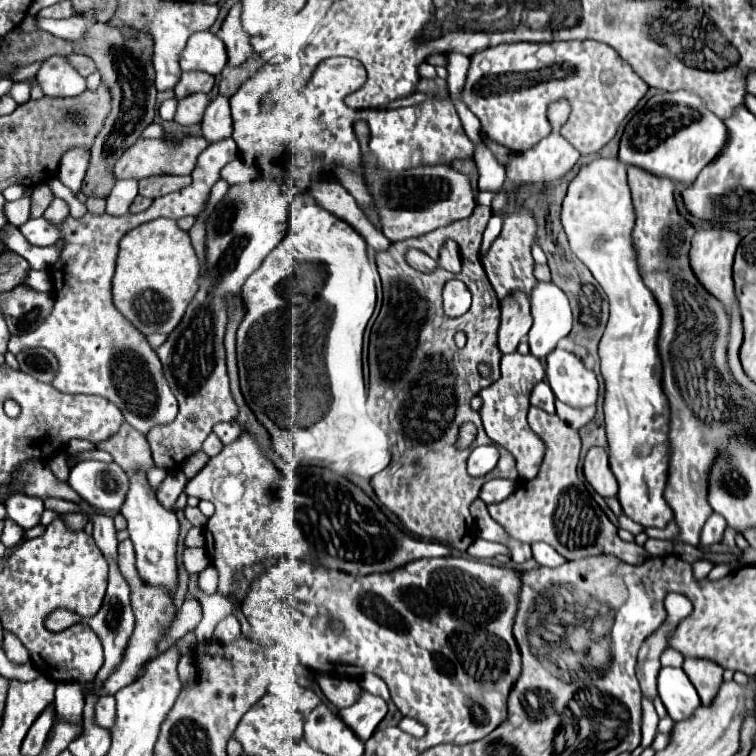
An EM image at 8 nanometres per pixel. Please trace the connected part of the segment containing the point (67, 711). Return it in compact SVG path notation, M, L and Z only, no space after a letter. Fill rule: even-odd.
M58 683L54 707L60 721L78 723L82 719L82 709L84 709L84 693L80 683Z

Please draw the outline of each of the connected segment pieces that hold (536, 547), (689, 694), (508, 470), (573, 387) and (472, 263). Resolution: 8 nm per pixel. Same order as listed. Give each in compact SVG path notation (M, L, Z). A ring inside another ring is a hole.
M532 543L532 557L538 561L538 565L544 565L544 567L558 567L566 561L548 543Z
M662 667L658 675L658 695L674 721L682 721L692 715L692 711L700 705L700 697L696 695L694 685L686 677L682 669Z
M500 451L498 465L496 465L496 469L492 469L488 475L516 481L516 479L518 479L518 471L516 471L516 461L514 461L514 457L512 457L508 451Z
M556 349L546 359L546 383L556 399L570 407L596 405L598 379L582 361L564 349Z
M478 205L464 221L456 221L422 237L392 243L388 251L376 255L384 301L368 343L368 401L386 405L386 401L372 401L372 395L394 395L388 405L390 411L398 411L400 421L400 427L396 429L400 449L396 447L392 463L374 475L370 485L378 501L390 509L410 533L422 539L448 543L452 549L462 553L478 537L478 529L468 507L478 497L482 483L490 479L488 475L470 477L466 471L466 459L474 447L492 443L484 427L480 427L480 415L470 409L470 399L498 379L496 369L502 357L496 347L496 331L500 323L498 299L480 261L482 233L490 215L490 207ZM446 239L452 239L458 245L462 261L460 273L448 273L442 267L432 273L420 273L406 263L406 251L410 247L420 249L438 261ZM448 279L460 279L472 293L470 311L456 319L446 317L442 311L442 289ZM458 331L466 333L466 345L462 349L454 345L454 333ZM434 355L442 355L442 361L434 361ZM482 363L490 365L490 377L480 375L478 367ZM408 399L412 403L412 413L410 419L402 419L402 409L406 409ZM464 421L472 421L478 427L478 437L466 451L458 451L454 447L454 439Z

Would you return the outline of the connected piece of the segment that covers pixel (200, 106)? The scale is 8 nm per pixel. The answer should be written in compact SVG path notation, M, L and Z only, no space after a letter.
M196 93L196 95L188 95L184 99L178 99L174 121L180 125L194 125L194 123L202 121L208 103L210 101L208 101L206 93Z

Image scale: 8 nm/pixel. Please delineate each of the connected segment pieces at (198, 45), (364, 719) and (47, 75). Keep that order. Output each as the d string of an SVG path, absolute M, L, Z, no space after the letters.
M198 31L190 35L184 53L180 53L182 71L206 71L210 75L222 73L228 63L224 43L210 31Z
M362 691L358 703L354 703L348 709L342 709L340 717L344 719L344 723L348 723L348 727L352 727L352 731L356 731L360 739L368 739L378 727L378 723L386 717L386 711L388 707L384 699L374 697L368 691Z
M62 55L48 57L40 67L38 85L44 97L74 97L86 91L86 79L80 77Z

